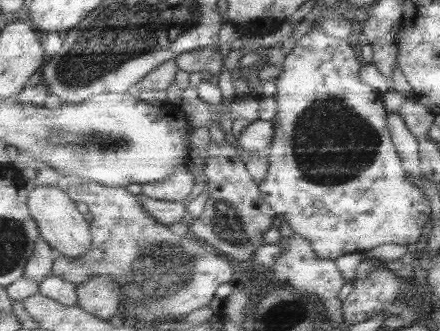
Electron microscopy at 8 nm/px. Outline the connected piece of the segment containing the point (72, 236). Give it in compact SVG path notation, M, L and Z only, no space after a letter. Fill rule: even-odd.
M33 184L30 193L30 211L39 223L42 236L51 244L57 254L69 258L84 258L93 249L92 222L85 218L79 210L78 202L72 198L69 191L55 186Z

